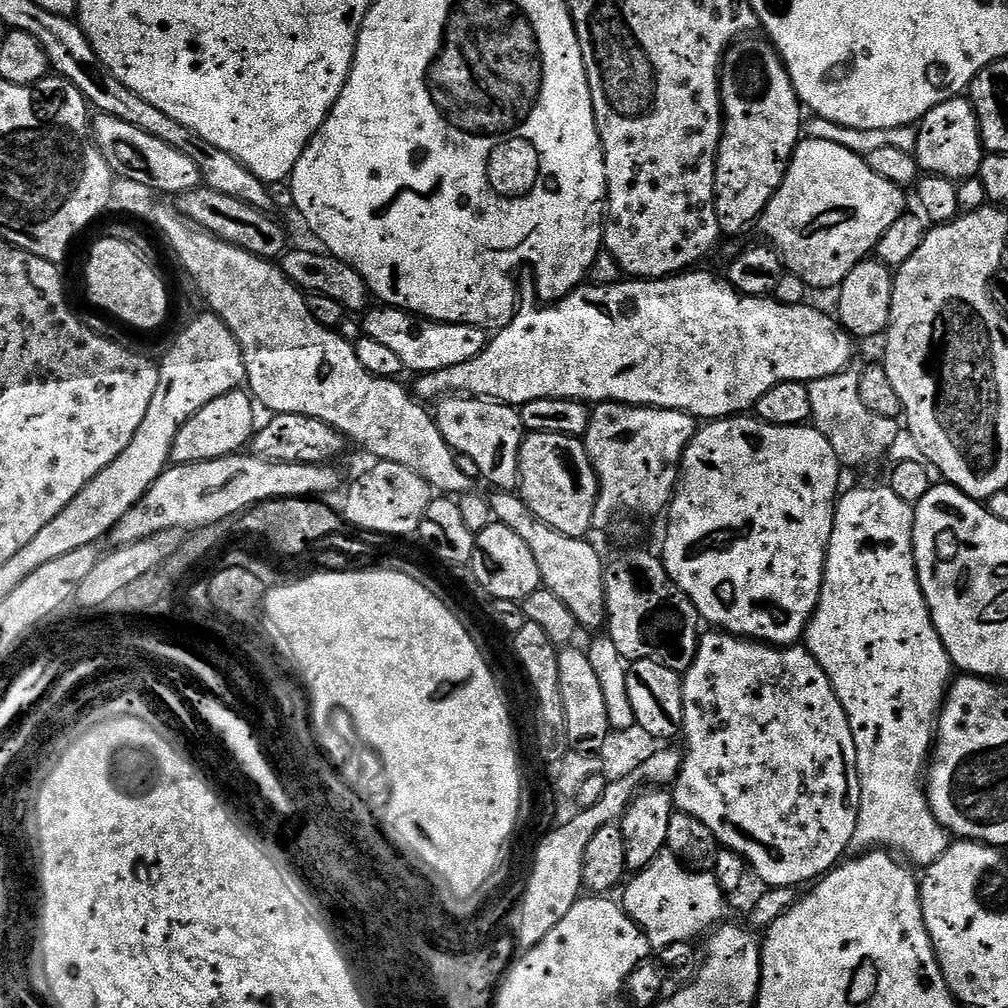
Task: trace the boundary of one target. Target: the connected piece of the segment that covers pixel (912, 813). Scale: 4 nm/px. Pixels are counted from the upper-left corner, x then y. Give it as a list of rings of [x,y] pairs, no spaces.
[[[883,483],[880,484],[864,484],[861,488],[852,488],[848,493],[845,491],[836,501],[834,530],[830,534],[828,557],[824,563],[824,581],[822,582],[816,613],[808,621],[806,647],[818,662],[818,666],[822,666],[826,678],[830,678],[834,694],[838,694],[838,698],[846,710],[850,730],[854,734],[860,805],[858,806],[858,822],[854,826],[854,834],[850,845],[851,851],[860,854],[865,850],[891,850],[901,857],[909,856],[909,858],[904,858],[911,861],[917,869],[927,870],[934,862],[938,862],[938,858],[942,858],[942,854],[946,854],[950,843],[950,834],[941,826],[938,818],[934,818],[932,807],[928,805],[926,799],[926,769],[930,763],[930,753],[934,748],[936,722],[941,708],[944,707],[946,693],[954,679],[954,665],[942,638],[938,634],[936,624],[932,621],[932,615],[926,606],[926,598],[922,594],[922,586],[918,582],[914,546],[912,545],[915,507],[902,502],[902,498],[898,498],[898,494],[894,494],[892,488],[885,486]]]

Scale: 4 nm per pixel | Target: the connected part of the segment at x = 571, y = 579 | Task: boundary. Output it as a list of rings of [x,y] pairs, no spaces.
[[[496,490],[491,493],[490,503],[495,523],[510,526],[526,546],[530,546],[530,554],[534,554],[534,562],[538,562],[538,574],[543,587],[549,588],[555,596],[570,606],[570,614],[579,622],[581,629],[601,627],[606,616],[604,607],[604,566],[600,560],[600,552],[591,544],[591,539],[566,538],[566,534],[558,534],[546,522],[534,518],[534,514],[526,506],[526,502],[512,490]]]

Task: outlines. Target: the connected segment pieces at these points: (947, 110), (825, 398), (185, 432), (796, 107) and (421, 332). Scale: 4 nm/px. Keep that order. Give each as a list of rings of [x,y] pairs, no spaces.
[[[967,95],[951,96],[946,102],[931,108],[918,122],[916,128],[916,151],[914,153],[921,173],[929,176],[941,176],[947,180],[963,182],[979,177],[982,158],[986,155],[984,143],[980,138],[976,111]]]
[[[852,370],[839,372],[837,376],[827,376],[825,380],[813,380],[810,384],[812,397],[812,420],[818,431],[834,446],[834,454],[845,469],[860,468],[863,464],[872,464],[884,455],[889,455],[894,446],[894,438],[902,428],[890,418],[870,414],[858,398],[857,373]]]
[[[247,391],[227,392],[214,398],[214,402],[202,406],[202,410],[198,410],[194,418],[186,421],[182,430],[178,430],[178,438],[174,438],[172,447],[171,463],[197,464],[223,456],[237,455],[243,449],[240,447],[243,444],[245,447],[257,431],[256,412],[258,413],[257,405]]]
[[[752,38],[737,40],[724,53],[720,66],[720,110],[724,114],[724,133],[720,136],[720,145],[716,151],[716,189],[713,202],[718,226],[725,237],[736,236],[759,221],[770,198],[774,198],[778,186],[782,186],[792,151],[802,139],[802,105],[792,88],[792,79],[788,67],[784,65],[784,59],[767,39],[748,39]]]
[[[372,306],[363,313],[362,327],[365,336],[384,343],[409,373],[433,372],[446,370],[450,366],[462,366],[470,358],[478,358],[488,345],[490,336],[478,324],[451,324],[441,320],[427,320],[415,312],[404,312],[400,308]]]

